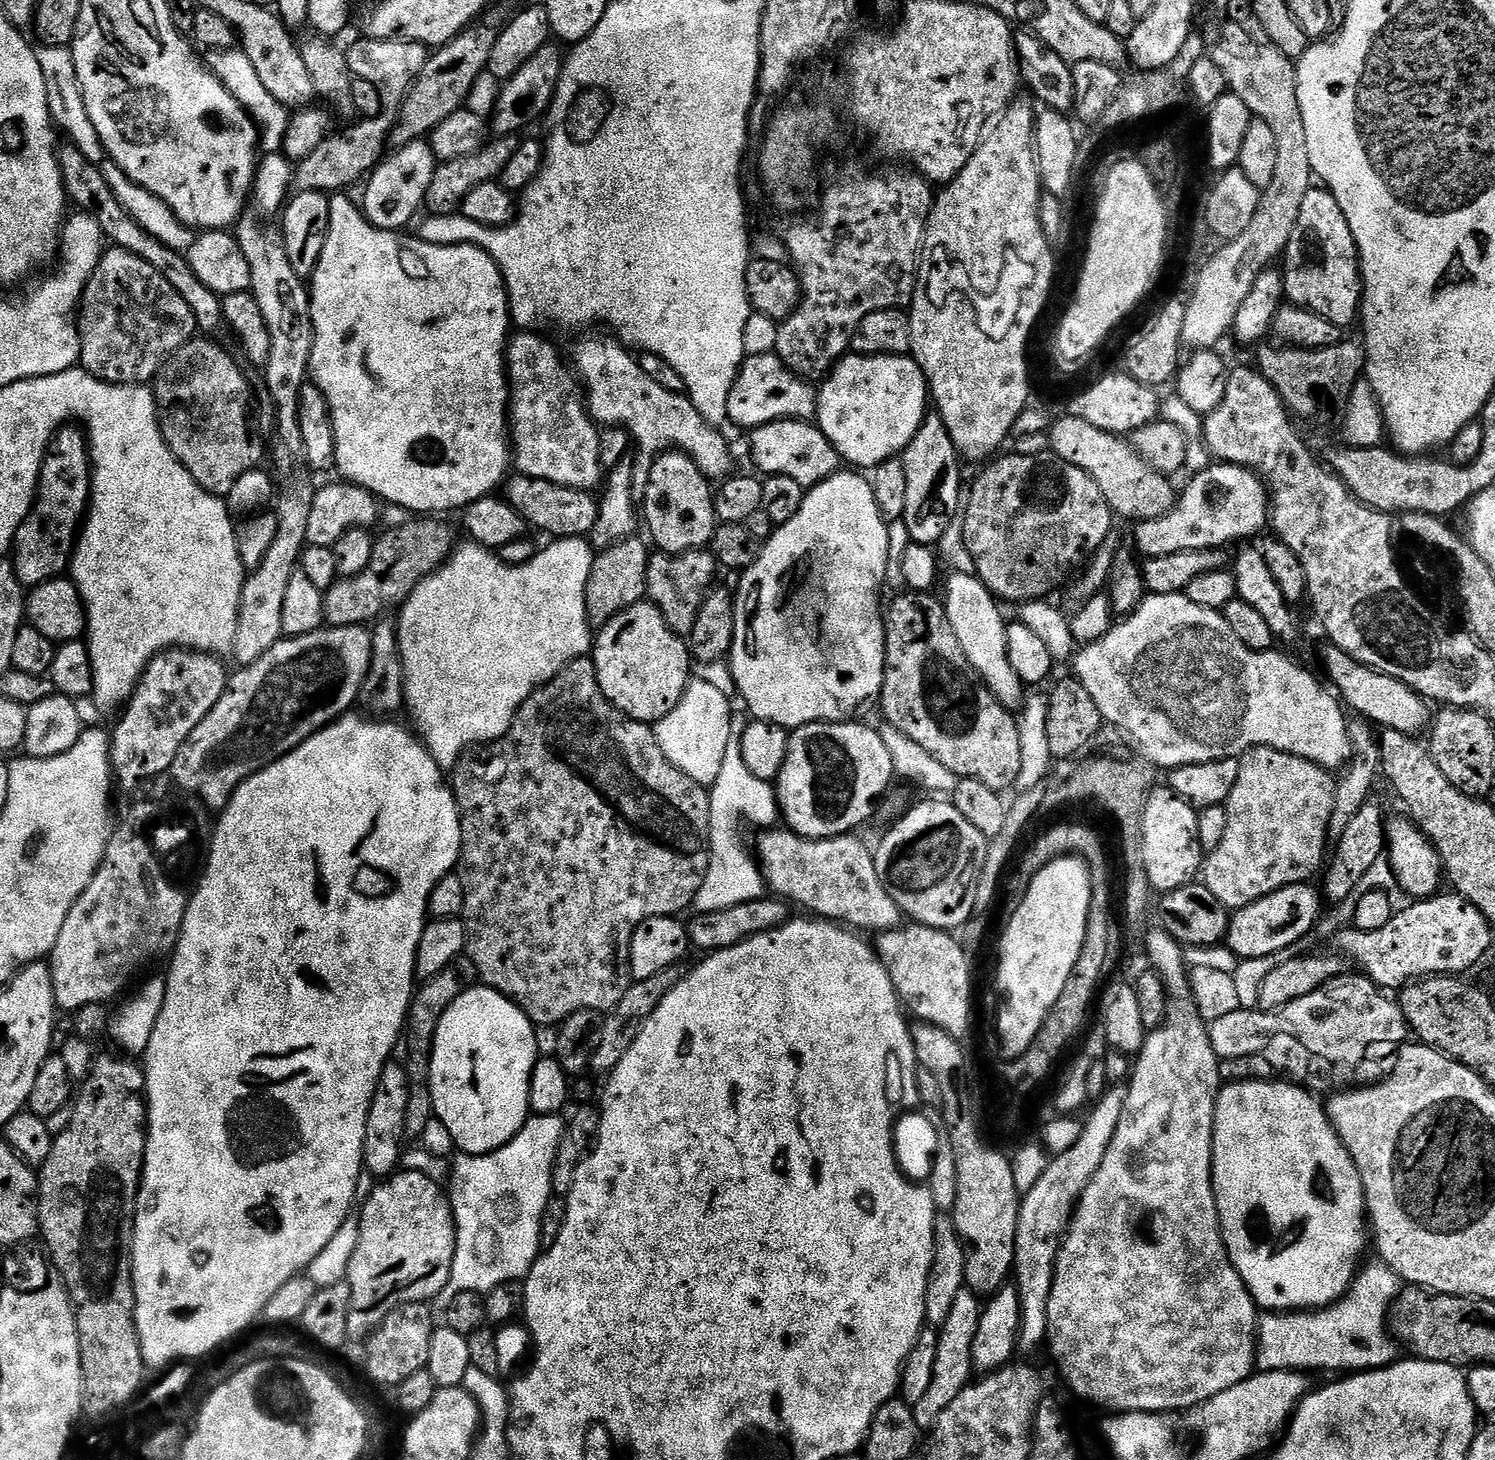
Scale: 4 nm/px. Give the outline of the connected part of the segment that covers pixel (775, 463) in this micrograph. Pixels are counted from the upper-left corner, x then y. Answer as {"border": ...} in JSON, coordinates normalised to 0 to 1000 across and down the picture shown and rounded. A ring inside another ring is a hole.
{"border":[[[518,288],[509,293],[502,294],[500,307],[503,309],[505,323],[512,327],[531,327],[540,336],[563,323],[563,316],[558,305],[548,297],[545,290],[540,288]]]}

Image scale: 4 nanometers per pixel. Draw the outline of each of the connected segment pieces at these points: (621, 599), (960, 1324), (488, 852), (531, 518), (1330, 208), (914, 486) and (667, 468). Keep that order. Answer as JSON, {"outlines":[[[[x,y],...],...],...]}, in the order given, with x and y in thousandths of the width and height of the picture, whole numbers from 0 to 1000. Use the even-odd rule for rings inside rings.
{"outlines":[[[[428,368],[417,370],[413,374],[403,376],[397,383],[393,401],[391,405],[393,427],[401,432],[408,427],[411,422],[415,422],[421,415],[429,413],[433,404],[434,373],[430,373]]],[[[647,881],[643,884],[641,889],[638,889],[638,895],[627,912],[626,919],[627,927],[626,928],[625,944],[622,947],[622,952],[617,957],[617,960],[614,960],[611,963],[613,973],[616,979],[623,979],[625,976],[627,971],[630,968],[630,966],[633,966],[633,963],[635,963],[635,960],[638,960],[638,958],[641,958],[641,955],[643,955],[643,952],[647,951],[651,945],[650,925],[652,925],[652,914],[654,914],[656,898],[656,888]]],[[[389,451],[382,452],[375,461],[367,468],[364,469],[361,474],[358,474],[346,486],[341,500],[336,505],[330,507],[329,509],[323,511],[316,512],[308,518],[305,525],[301,529],[301,539],[302,545],[305,547],[305,551],[308,553],[308,568],[309,568],[309,577],[308,577],[308,590],[306,592],[306,599],[309,601],[309,610],[312,612],[312,618],[310,618],[310,636],[313,648],[312,654],[314,659],[317,659],[319,669],[326,676],[333,678],[341,686],[344,686],[350,693],[353,695],[353,698],[359,703],[374,703],[377,701],[379,697],[381,697],[387,693],[400,693],[406,695],[416,686],[416,681],[424,673],[423,670],[423,662],[421,662],[421,645],[424,642],[424,637],[430,630],[434,630],[435,627],[452,627],[454,628],[455,625],[460,622],[462,623],[466,618],[467,610],[470,610],[470,604],[472,601],[472,596],[475,593],[475,584],[474,584],[474,577],[475,577],[475,542],[472,538],[464,536],[454,525],[451,525],[443,516],[443,511],[440,511],[439,499],[437,497],[430,496],[426,493],[423,493],[419,489],[416,489],[407,479],[405,475],[400,470],[400,462],[397,453],[395,451]]],[[[342,325],[339,327],[336,334],[336,342],[351,355],[351,360],[367,364],[367,368],[373,370],[393,368],[400,358],[401,342],[396,337],[384,336],[381,333],[373,333],[365,327],[355,327]]],[[[878,127],[868,143],[866,160],[859,170],[858,188],[860,203],[868,211],[883,216],[898,225],[906,219],[908,221],[911,214],[911,190],[907,164],[898,141],[885,127]]],[[[623,281],[618,286],[618,291],[611,297],[610,302],[603,310],[603,314],[606,319],[606,349],[603,361],[607,364],[607,369],[611,373],[628,373],[629,368],[635,363],[637,358],[643,351],[643,337],[642,340],[642,318],[643,313],[639,309],[638,303],[630,289],[629,283]]],[[[447,308],[437,316],[432,338],[429,340],[429,356],[433,358],[435,372],[439,372],[445,381],[468,378],[476,373],[480,361],[478,334],[458,310]]]]}

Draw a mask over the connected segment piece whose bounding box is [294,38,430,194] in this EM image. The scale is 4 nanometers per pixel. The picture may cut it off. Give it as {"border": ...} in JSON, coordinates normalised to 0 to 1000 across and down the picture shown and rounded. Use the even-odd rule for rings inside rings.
{"border":[[[240,27],[231,33],[233,48],[237,54],[247,56],[247,59],[253,62],[253,67],[256,67],[257,74],[249,82],[239,82],[235,85],[239,84],[236,88],[225,93],[225,91],[220,92],[217,99],[213,100],[210,105],[207,105],[207,108],[200,110],[197,115],[198,132],[229,132],[235,126],[240,127],[258,109],[260,93],[270,73],[270,65],[273,64],[273,60],[278,55],[282,45],[285,45],[288,38],[287,34],[280,29]]]}

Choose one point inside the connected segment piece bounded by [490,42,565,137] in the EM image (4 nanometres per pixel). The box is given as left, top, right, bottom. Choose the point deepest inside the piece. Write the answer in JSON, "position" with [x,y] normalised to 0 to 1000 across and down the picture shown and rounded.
{"position":[353,65]}

